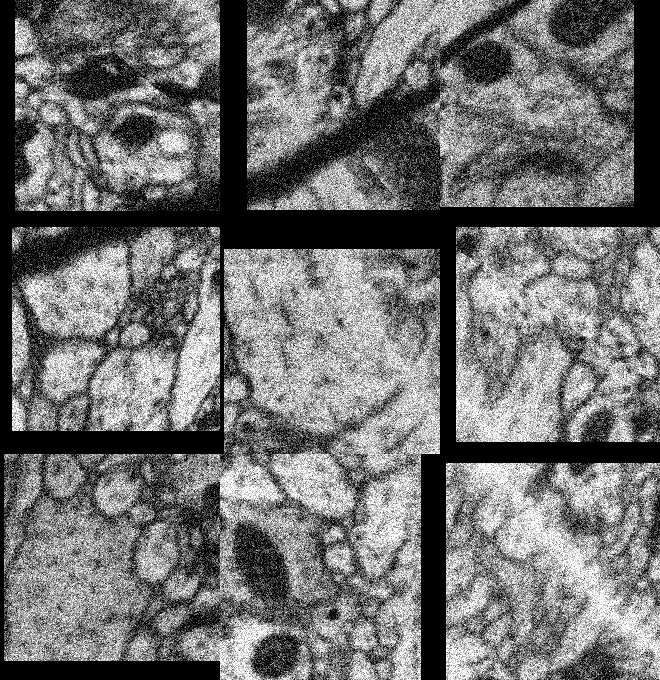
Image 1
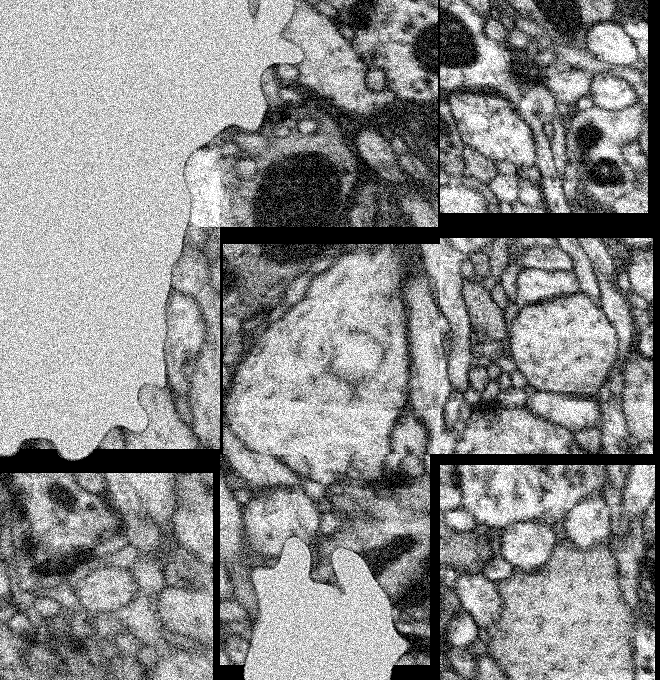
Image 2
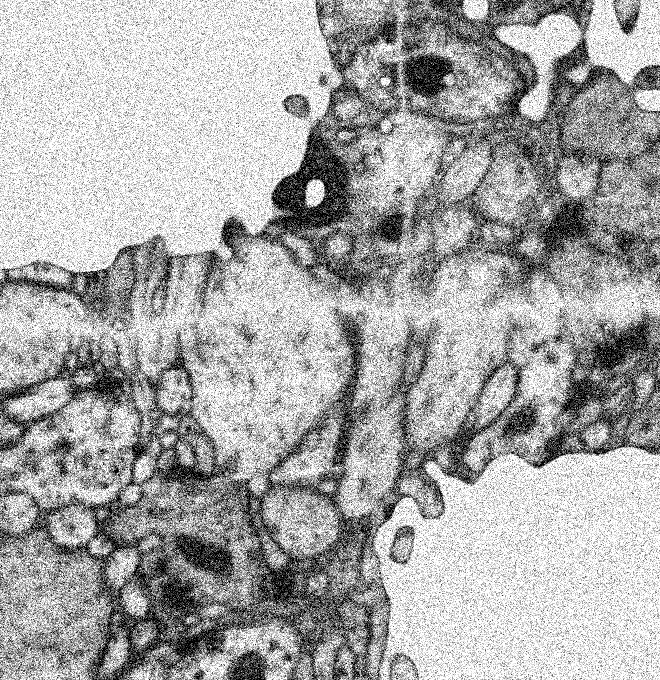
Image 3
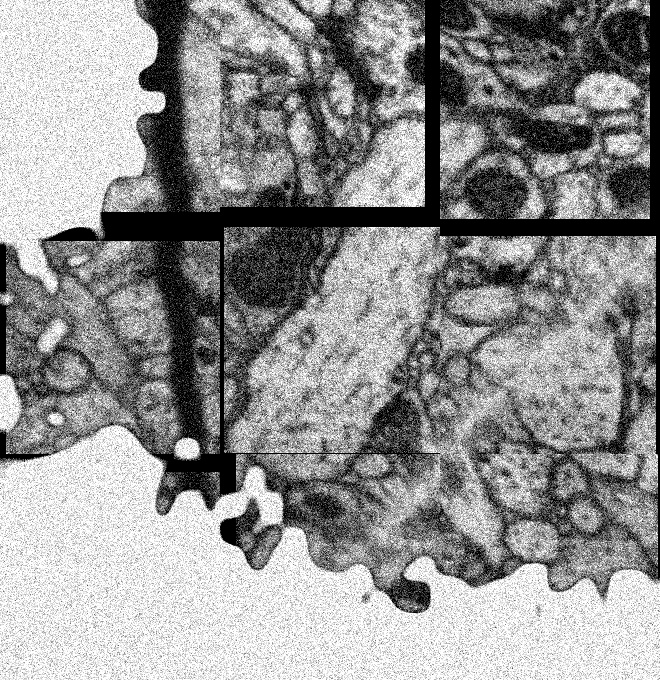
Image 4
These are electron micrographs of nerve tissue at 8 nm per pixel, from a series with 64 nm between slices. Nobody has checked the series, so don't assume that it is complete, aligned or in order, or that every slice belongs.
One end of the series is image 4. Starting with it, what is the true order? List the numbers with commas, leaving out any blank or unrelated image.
4, 1, 2, 3

